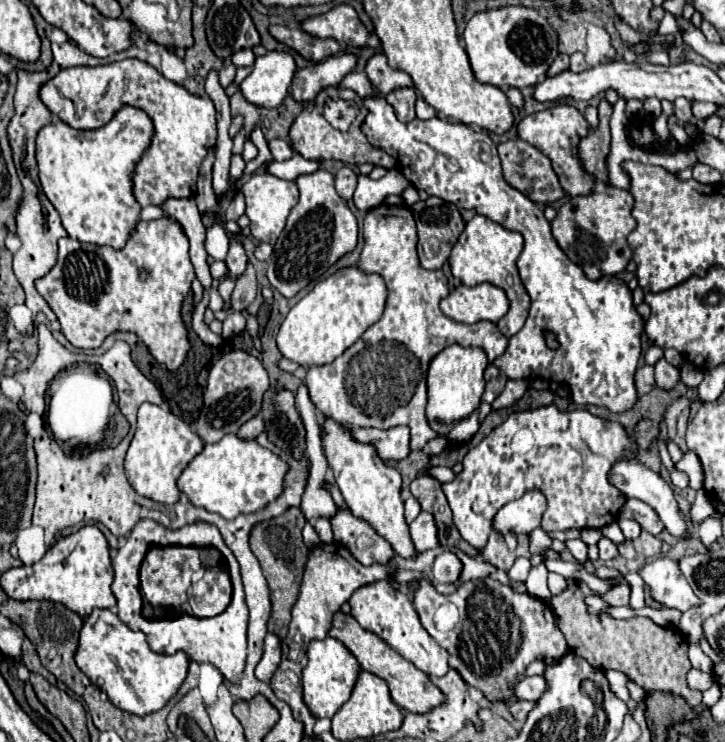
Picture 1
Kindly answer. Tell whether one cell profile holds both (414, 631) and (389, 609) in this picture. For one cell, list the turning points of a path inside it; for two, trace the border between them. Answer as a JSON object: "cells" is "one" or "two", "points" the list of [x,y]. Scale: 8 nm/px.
{"cells":"one","points":[[403,640],[396,635]]}

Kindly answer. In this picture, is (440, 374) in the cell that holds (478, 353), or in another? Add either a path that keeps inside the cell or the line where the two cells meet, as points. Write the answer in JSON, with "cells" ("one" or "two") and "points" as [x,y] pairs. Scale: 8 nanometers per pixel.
{"cells":"one","points":[[454,363]]}

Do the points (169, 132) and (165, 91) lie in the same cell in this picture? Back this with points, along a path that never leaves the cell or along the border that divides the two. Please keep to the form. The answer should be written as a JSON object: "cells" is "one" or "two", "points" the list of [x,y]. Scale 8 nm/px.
{"cells":"one","points":[[168,112]]}

